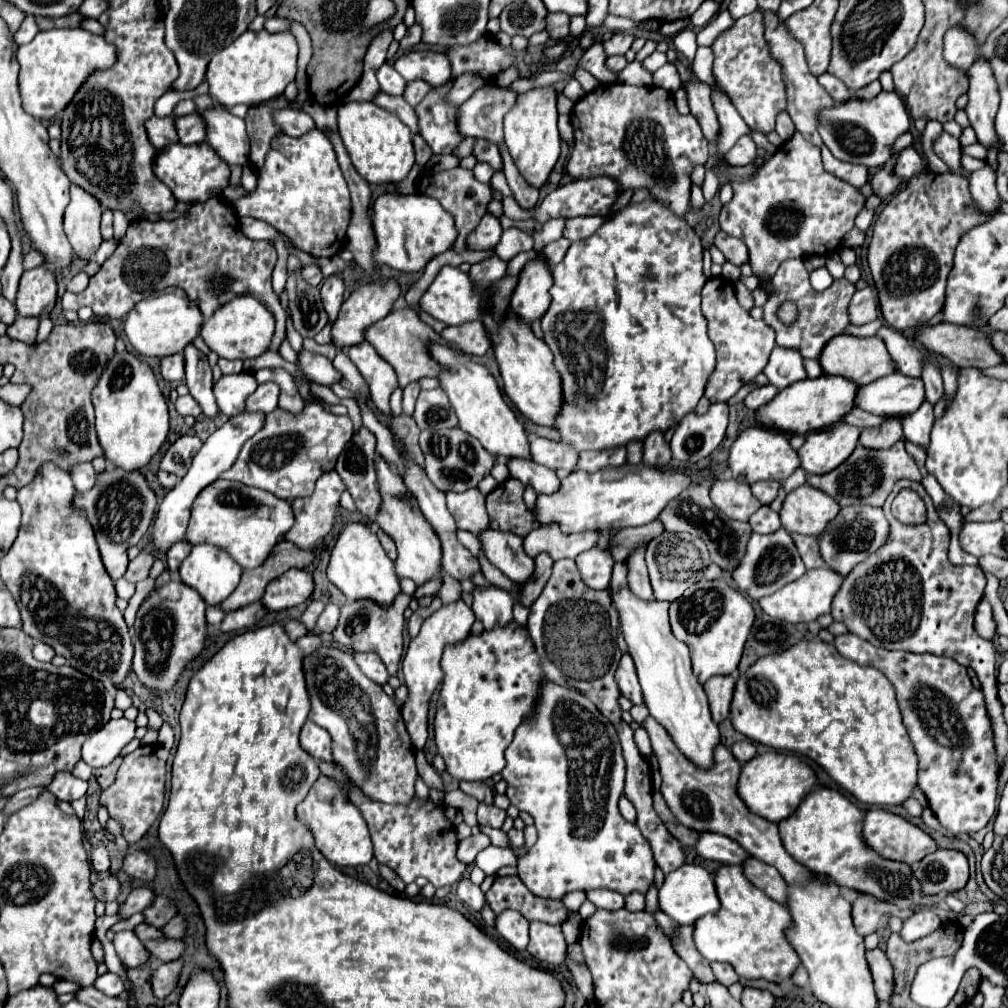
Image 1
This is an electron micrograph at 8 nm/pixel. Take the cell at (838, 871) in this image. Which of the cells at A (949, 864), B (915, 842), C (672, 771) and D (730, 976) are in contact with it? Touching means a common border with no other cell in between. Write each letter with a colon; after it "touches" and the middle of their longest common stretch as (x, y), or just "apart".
A: touches (915, 876)
B: touches (874, 848)
C: touches (790, 853)
D: apart

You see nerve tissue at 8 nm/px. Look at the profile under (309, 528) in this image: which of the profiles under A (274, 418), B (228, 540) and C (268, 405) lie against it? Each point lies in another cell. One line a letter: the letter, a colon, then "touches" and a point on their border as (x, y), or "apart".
A: touches (314, 487)
B: touches (293, 520)
C: apart

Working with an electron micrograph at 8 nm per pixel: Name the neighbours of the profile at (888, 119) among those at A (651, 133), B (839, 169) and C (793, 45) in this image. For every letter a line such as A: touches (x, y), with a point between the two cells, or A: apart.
A: apart
B: touches (844, 160)
C: touches (816, 121)

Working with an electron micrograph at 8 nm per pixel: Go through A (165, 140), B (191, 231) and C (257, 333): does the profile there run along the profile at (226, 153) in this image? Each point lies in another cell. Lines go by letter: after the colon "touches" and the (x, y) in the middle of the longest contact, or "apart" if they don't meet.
A: apart
B: apart
C: apart

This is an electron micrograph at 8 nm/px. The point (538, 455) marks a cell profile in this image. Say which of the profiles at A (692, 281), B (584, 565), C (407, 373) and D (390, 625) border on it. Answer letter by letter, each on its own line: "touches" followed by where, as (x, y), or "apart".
A: touches (569, 445)
B: apart
C: apart
D: apart

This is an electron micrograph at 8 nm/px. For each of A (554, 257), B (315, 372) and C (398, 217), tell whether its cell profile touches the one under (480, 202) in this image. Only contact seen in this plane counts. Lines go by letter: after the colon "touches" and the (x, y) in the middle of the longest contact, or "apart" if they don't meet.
A: apart
B: apart
C: touches (444, 210)

